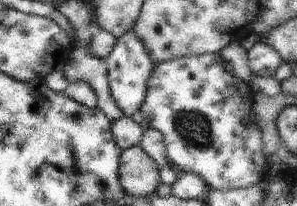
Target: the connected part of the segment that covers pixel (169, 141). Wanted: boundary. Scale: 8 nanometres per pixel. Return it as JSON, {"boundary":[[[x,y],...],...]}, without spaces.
{"boundary":[[[205,53],[157,63],[150,75],[141,111],[151,127],[162,132],[167,161],[171,166],[180,172],[198,173],[209,188],[233,190],[258,183],[266,171],[262,132],[250,123],[253,94],[249,82],[224,69],[220,55]]]}

